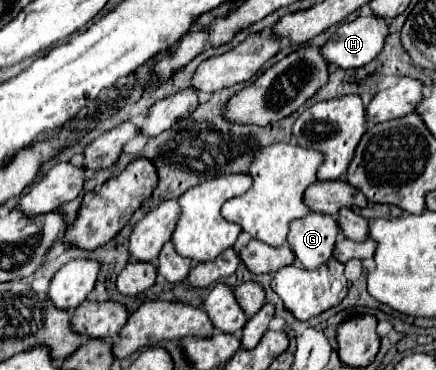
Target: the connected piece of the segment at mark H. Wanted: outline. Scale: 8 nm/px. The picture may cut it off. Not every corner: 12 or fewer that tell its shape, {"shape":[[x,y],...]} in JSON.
{"shape":[[358,16],[320,52],[354,70],[380,54],[388,22]]}

